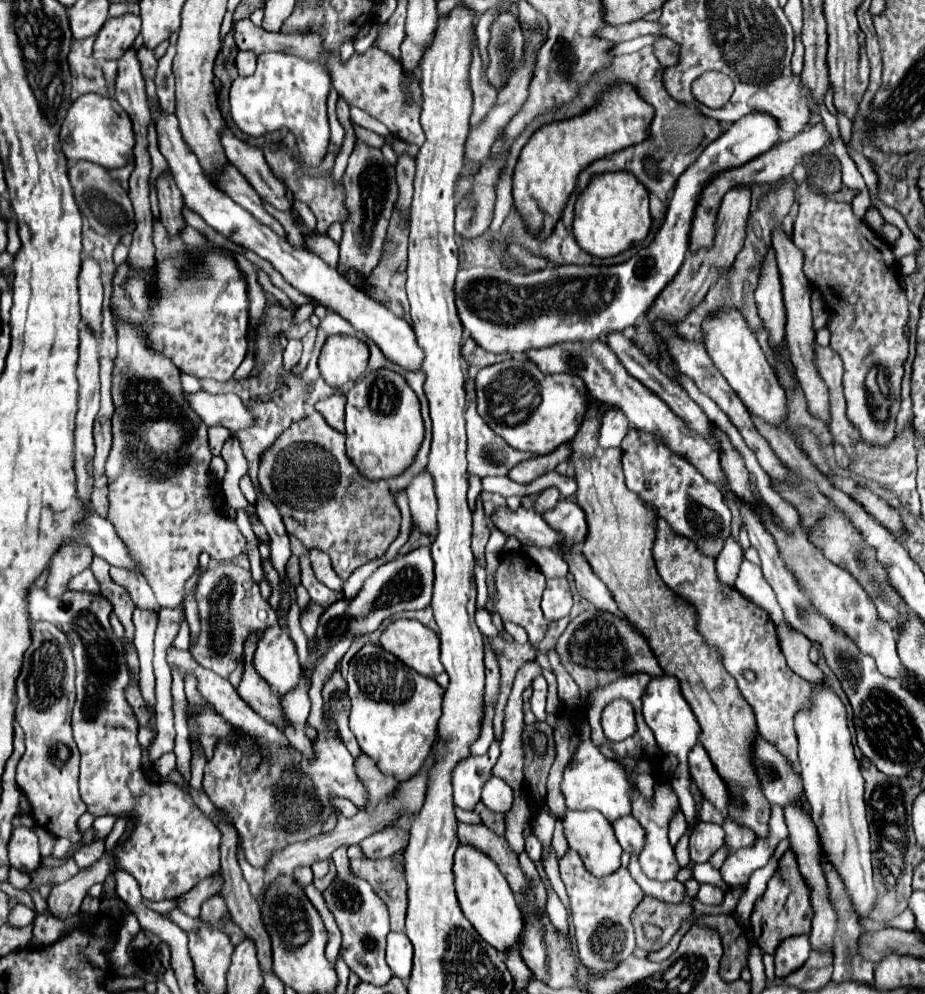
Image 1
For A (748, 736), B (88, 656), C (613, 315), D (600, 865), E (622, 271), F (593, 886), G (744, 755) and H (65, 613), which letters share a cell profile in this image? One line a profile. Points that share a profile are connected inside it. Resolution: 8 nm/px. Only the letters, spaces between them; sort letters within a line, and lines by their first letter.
A G
B H
C E
D
F

